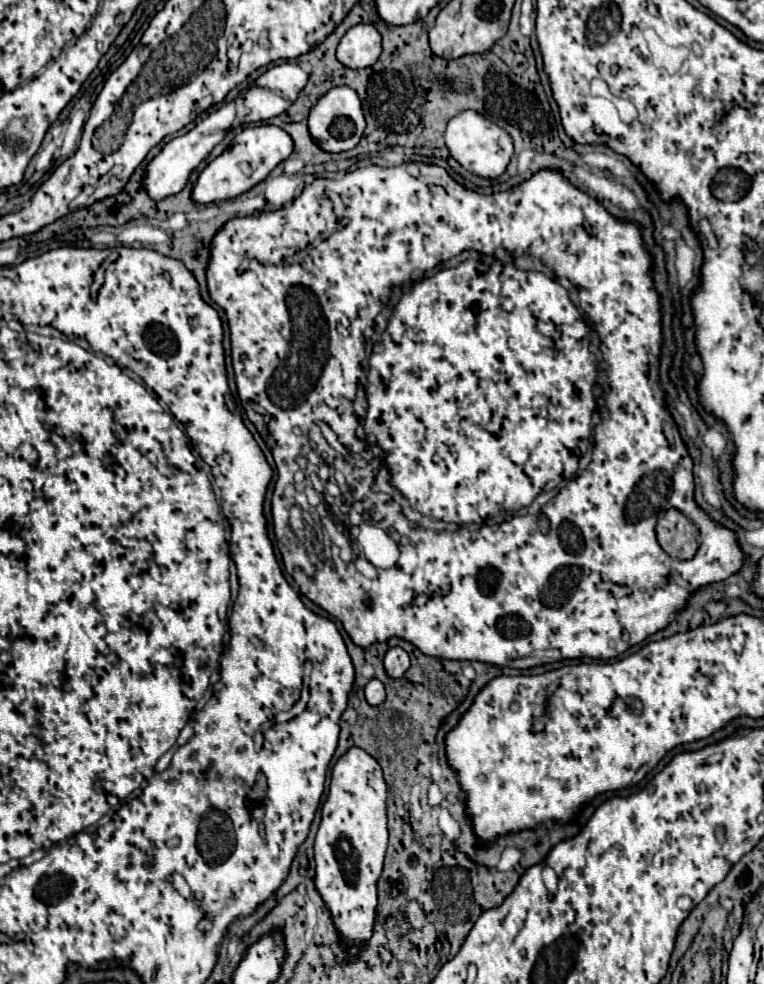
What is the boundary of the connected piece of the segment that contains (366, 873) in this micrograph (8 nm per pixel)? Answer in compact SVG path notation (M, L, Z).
M360 747L348 749L332 771L330 791L322 805L322 823L314 843L314 857L316 887L350 957L354 957L360 945L372 937L378 897L376 881L380 879L388 845L386 797L388 789L378 761Z

